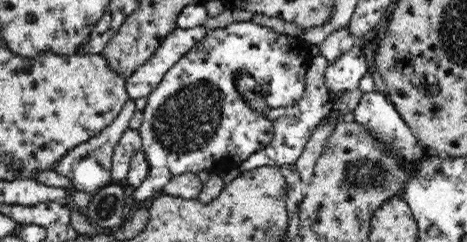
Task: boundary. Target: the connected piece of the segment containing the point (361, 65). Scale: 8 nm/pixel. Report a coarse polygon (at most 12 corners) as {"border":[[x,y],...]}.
{"border":[[350,48],[326,67],[332,95],[359,88],[368,74],[360,48]]}

